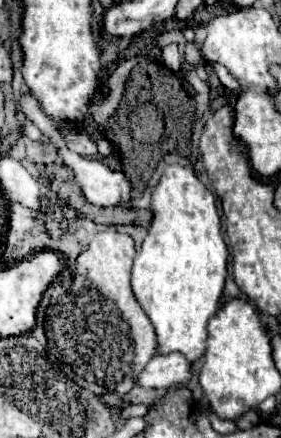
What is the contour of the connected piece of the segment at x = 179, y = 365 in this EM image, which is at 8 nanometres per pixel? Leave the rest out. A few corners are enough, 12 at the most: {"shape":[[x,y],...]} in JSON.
{"shape":[[181,353],[155,355],[137,385],[171,389],[191,379]]}

